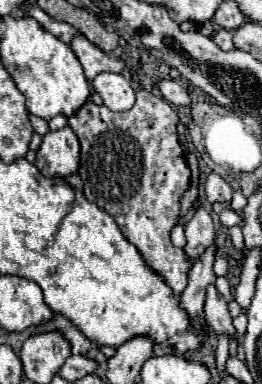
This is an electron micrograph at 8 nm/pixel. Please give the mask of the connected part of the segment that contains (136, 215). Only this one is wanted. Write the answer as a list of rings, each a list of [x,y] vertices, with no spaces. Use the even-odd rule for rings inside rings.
[[[138,90],[136,104],[128,112],[112,112],[106,106],[96,106],[88,100],[82,110],[72,114],[68,124],[80,140],[78,176],[84,182],[86,200],[96,204],[100,210],[108,212],[116,220],[128,242],[132,242],[140,250],[148,268],[156,272],[180,296],[188,280],[190,262],[180,248],[172,246],[170,228],[180,216],[180,198],[190,186],[190,168],[178,142],[178,116],[174,114],[172,106],[166,100],[150,94],[148,90]]]

